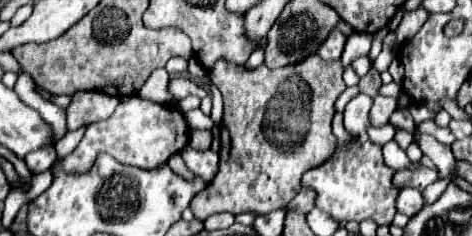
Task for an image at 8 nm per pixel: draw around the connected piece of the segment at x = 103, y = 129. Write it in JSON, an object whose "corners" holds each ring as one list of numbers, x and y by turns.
{"corners":[[131,97,129,101,119,103,109,119,89,125,83,141,71,155,65,157,63,169,69,173,87,171,93,165,99,151,113,155,123,165,153,169,165,163,173,153,179,153,185,145,187,145,187,125,179,107]]}

